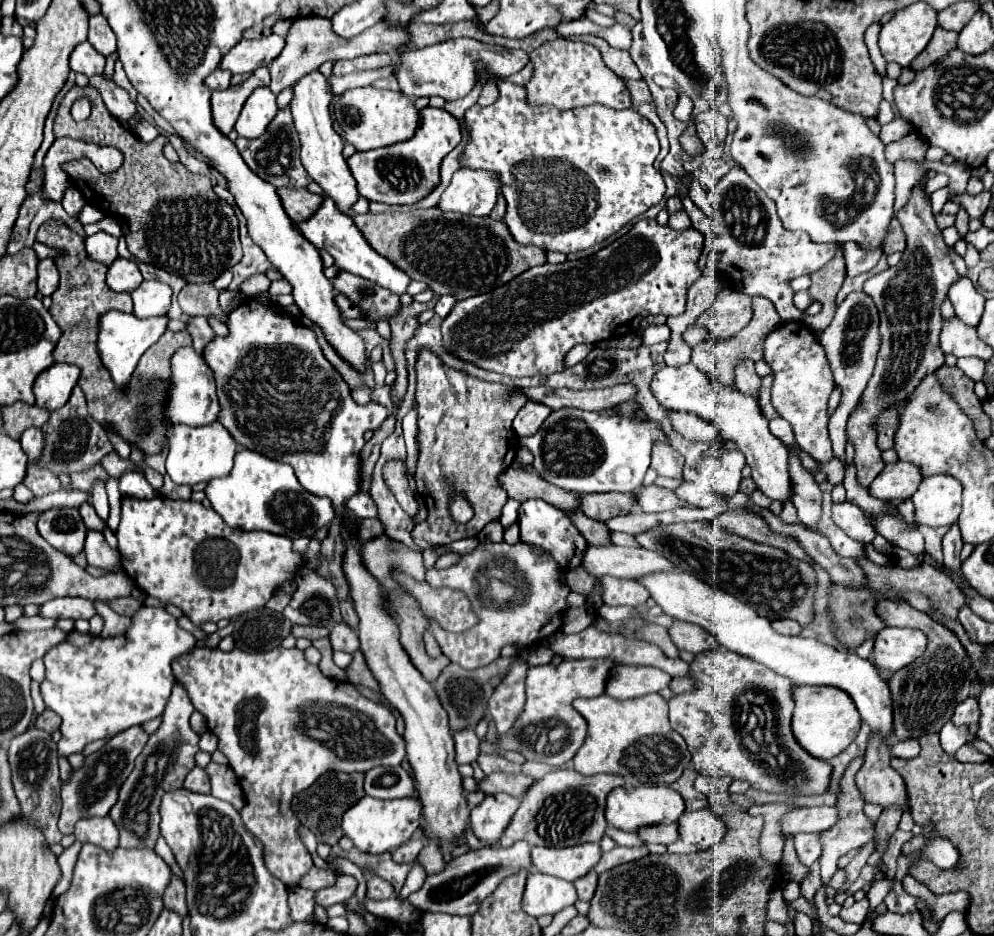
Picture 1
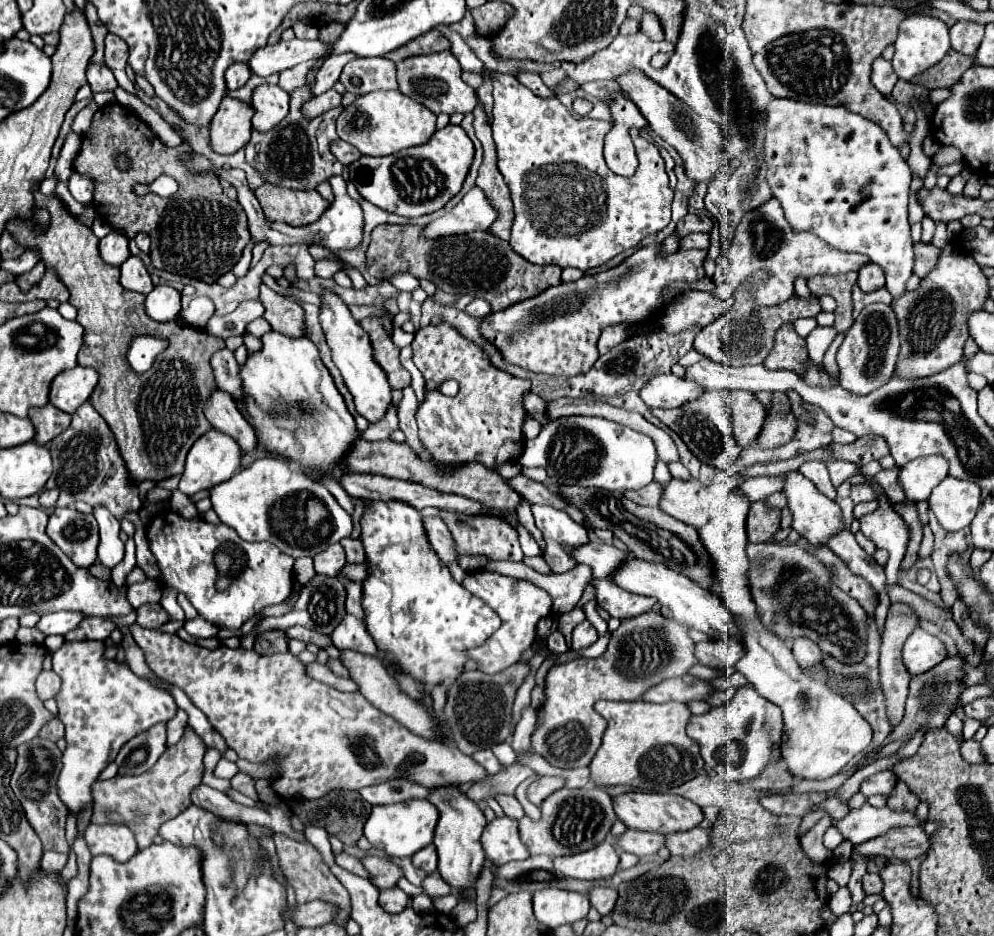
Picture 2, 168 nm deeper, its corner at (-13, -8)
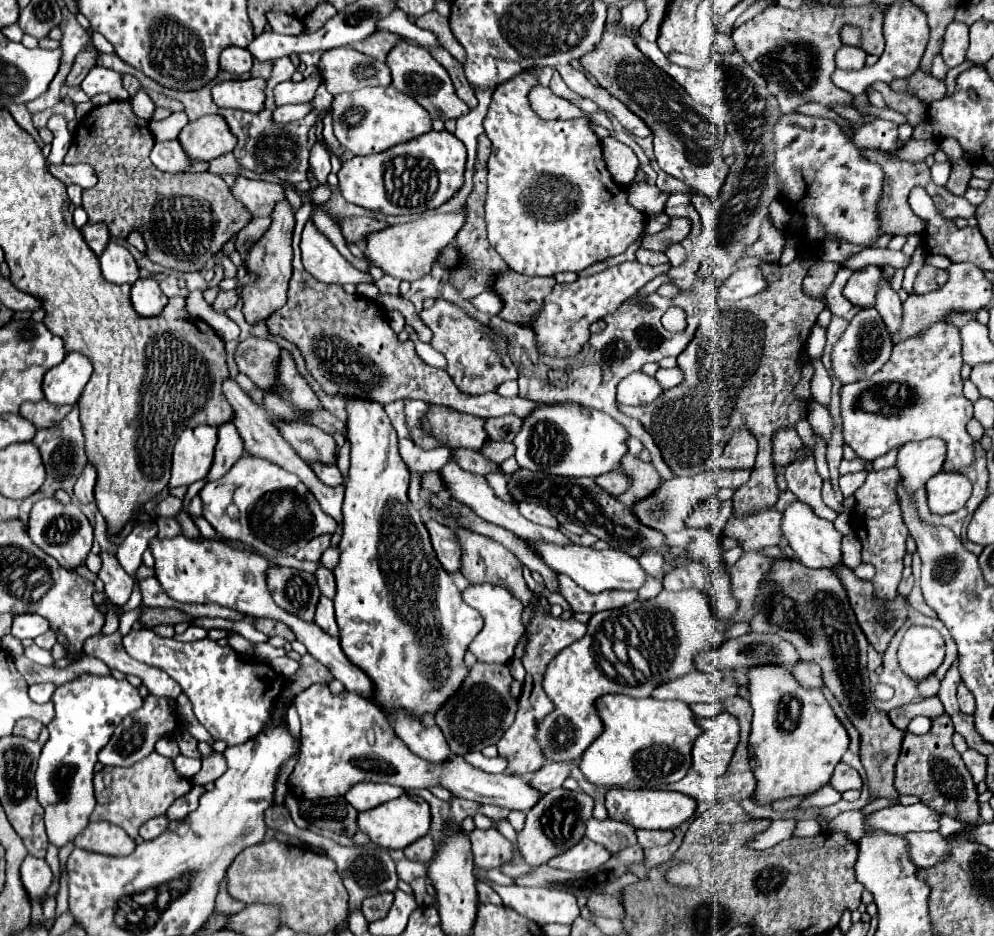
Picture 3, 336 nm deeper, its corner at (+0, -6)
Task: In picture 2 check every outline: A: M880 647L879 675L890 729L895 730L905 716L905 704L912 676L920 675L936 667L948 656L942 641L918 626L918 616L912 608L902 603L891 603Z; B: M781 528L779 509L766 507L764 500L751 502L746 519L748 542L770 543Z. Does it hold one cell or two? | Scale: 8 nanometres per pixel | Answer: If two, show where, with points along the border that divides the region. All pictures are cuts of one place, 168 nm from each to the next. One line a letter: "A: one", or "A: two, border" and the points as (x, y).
A: two, border (918, 626), (907, 637), (901, 648), (902, 662), (906, 671), (911, 676)
B: one

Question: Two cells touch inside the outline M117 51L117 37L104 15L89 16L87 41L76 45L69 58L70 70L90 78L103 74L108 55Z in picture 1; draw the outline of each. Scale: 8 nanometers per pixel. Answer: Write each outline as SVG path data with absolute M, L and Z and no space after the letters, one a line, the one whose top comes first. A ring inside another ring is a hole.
M104 15L89 16L88 43L104 57L117 51L117 37Z
M88 41L76 45L69 58L70 70L90 78L103 74L106 57L96 51Z

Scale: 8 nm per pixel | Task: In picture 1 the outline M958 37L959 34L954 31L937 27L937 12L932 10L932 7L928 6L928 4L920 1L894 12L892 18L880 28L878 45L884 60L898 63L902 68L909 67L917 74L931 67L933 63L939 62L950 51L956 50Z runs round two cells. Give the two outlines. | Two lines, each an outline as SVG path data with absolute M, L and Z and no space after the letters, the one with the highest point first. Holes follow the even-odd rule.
M922 1L895 11L892 18L881 26L879 32L878 45L884 60L898 63L902 68L909 67L916 56L923 54L936 29L937 12Z
M937 27L935 34L932 34L931 42L928 43L923 54L919 54L910 62L909 69L917 74L931 67L933 63L939 62L950 51L956 50L958 37L959 34L954 31Z

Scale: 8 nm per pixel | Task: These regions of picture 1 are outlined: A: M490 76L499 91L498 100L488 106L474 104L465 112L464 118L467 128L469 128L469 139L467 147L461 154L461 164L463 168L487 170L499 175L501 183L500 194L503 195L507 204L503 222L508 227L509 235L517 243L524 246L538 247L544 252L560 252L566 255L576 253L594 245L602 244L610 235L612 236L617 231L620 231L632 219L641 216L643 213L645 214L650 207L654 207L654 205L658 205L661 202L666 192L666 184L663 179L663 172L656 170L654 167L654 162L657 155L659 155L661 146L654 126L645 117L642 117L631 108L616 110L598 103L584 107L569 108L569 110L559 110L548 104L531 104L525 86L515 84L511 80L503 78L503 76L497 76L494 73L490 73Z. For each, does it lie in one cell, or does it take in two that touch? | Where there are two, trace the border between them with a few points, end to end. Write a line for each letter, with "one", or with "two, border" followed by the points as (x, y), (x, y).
A: one

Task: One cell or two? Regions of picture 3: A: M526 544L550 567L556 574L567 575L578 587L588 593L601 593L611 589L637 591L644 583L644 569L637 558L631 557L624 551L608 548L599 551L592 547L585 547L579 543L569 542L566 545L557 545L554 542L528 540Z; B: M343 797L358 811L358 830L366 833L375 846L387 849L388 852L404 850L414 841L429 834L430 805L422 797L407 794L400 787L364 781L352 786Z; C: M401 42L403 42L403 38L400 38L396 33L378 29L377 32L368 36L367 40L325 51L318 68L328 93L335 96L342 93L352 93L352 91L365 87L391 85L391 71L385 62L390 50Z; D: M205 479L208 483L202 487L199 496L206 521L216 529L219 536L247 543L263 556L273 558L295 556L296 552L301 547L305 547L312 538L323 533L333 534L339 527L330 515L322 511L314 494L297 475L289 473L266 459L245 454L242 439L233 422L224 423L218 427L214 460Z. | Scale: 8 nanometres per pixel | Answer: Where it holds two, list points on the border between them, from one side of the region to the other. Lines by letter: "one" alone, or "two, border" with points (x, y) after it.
A: one
B: two, border (405, 793), (381, 804), (358, 814)
C: two, border (349, 46), (367, 54), (384, 62)
D: two, border (244, 454), (222, 476), (208, 482)

